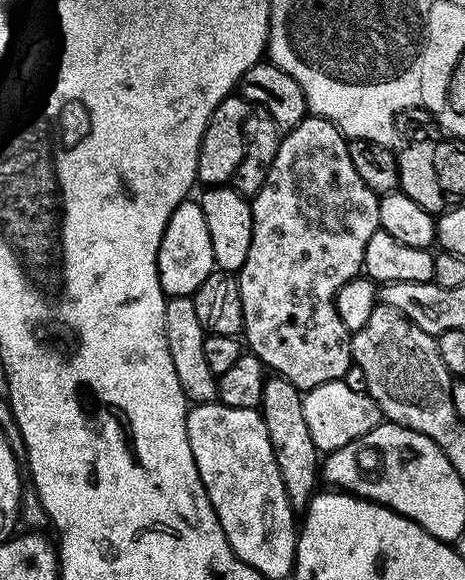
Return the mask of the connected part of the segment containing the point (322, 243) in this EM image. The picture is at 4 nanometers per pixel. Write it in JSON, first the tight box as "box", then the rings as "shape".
{"box":[238,115,380,391],"shape":[[[309,115],[300,120],[298,127],[287,130],[281,136],[278,155],[274,155],[274,163],[270,163],[266,183],[262,183],[262,191],[258,191],[255,197],[251,198],[251,202],[254,231],[250,239],[250,251],[246,255],[246,263],[238,274],[240,294],[242,295],[242,315],[244,316],[242,337],[247,348],[264,364],[265,370],[271,371],[275,376],[284,377],[301,391],[313,389],[322,383],[343,379],[346,371],[354,364],[352,338],[348,328],[342,323],[342,319],[338,319],[336,296],[342,286],[353,281],[355,277],[361,276],[366,255],[366,243],[370,243],[370,235],[374,235],[380,228],[380,216],[378,215],[380,197],[374,191],[370,191],[370,187],[366,187],[366,183],[362,183],[358,171],[354,171],[354,163],[350,163],[348,141],[340,132],[340,128],[334,123],[330,123],[325,117]]]}

